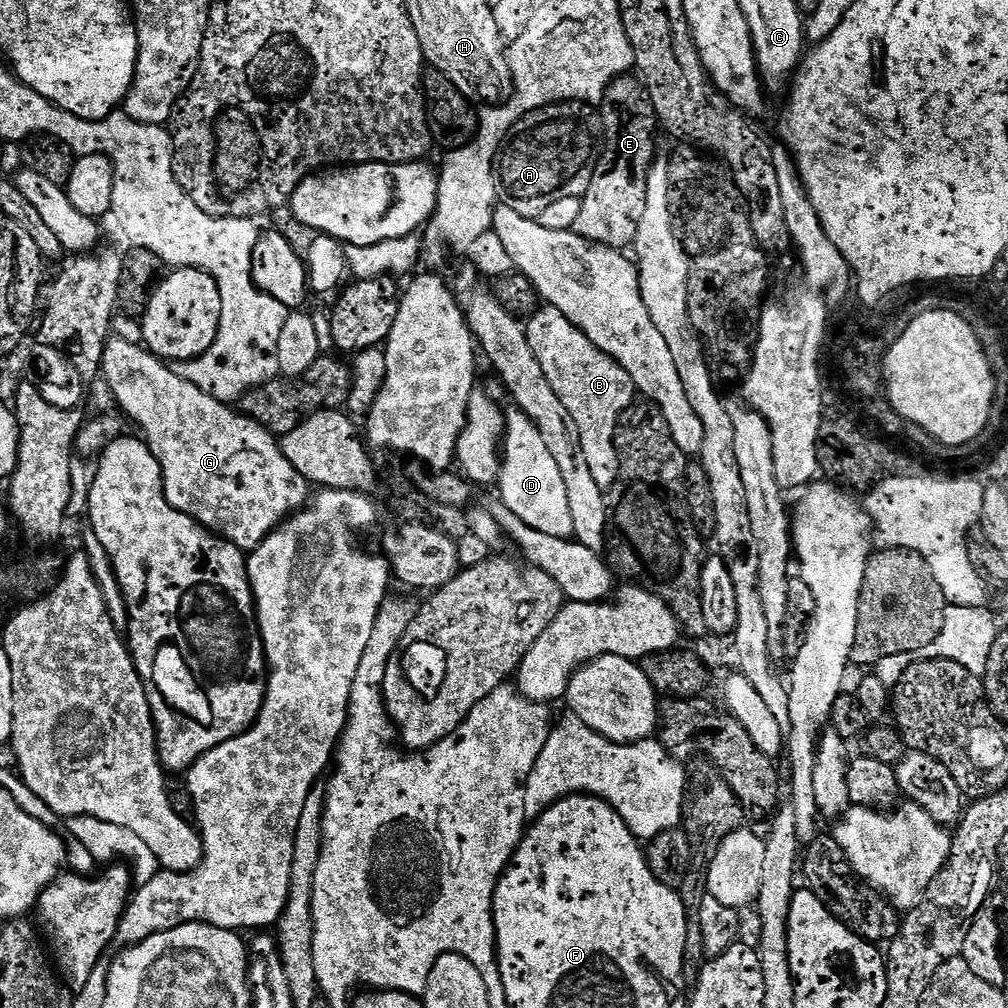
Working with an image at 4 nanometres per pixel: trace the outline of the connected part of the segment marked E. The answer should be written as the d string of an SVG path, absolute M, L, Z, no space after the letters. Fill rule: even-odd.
M635 75L617 76L598 105L604 128L602 151L594 178L581 199L574 231L607 248L624 250L635 245L638 226L646 210L648 172L657 159L658 121L643 83ZM653 159L653 160L652 160Z

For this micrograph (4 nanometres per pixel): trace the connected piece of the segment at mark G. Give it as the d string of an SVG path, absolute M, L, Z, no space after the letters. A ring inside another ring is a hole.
M117 338L109 339L104 347L102 380L108 383L108 388L112 391L113 398L120 403L121 410L144 431L142 439L148 445L148 449L154 454L154 458L158 458L158 466L164 479L164 497L170 502L170 506L174 506L192 520L198 521L209 532L215 532L216 535L223 536L224 539L229 540L231 544L238 546L242 550L251 550L258 547L293 512L299 512L301 508L309 503L310 485L308 479L302 474L298 474L298 470L294 470L294 466L290 466L286 454L280 449L280 440L277 437L265 430L258 422L254 422L249 416L244 415L243 412L229 406L225 401L206 394L206 390L198 390L198 386L194 386L194 382L186 382L186 378L178 378L178 374L174 374L171 367L161 360L159 356L149 352L147 347L131 344Z

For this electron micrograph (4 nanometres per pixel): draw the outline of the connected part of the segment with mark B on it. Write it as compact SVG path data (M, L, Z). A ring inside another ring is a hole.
M537 307L527 317L526 331L530 350L534 350L534 358L538 358L546 382L554 386L554 394L562 398L562 406L570 410L570 418L574 418L574 426L578 426L582 454L586 454L594 482L598 482L600 488L611 490L620 473L620 460L616 457L616 423L638 396L630 374L622 370L617 360L598 351L594 342L574 327L562 310Z

